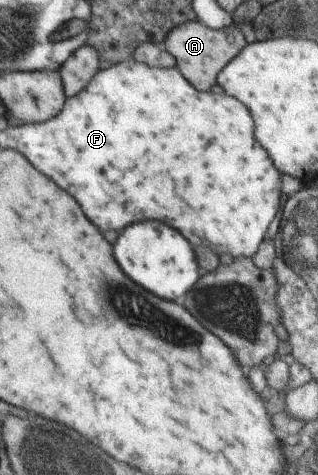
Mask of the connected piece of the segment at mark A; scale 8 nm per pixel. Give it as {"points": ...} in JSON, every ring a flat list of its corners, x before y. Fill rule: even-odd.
{"points":[[197,19,181,23,164,39,162,46,176,61,176,67,189,84,197,91,210,92,221,70,246,46,245,39,237,26,232,23,227,27,213,30,205,27]]}

